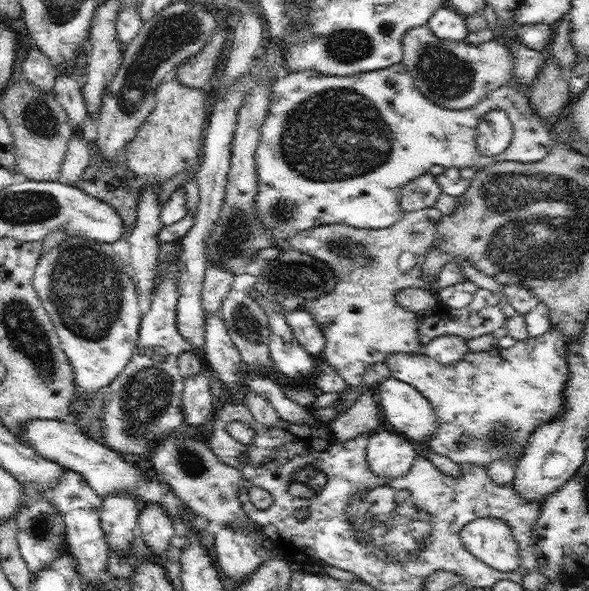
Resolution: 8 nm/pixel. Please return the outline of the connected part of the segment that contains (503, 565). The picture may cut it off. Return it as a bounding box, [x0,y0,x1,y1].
[460,517,520,572]

